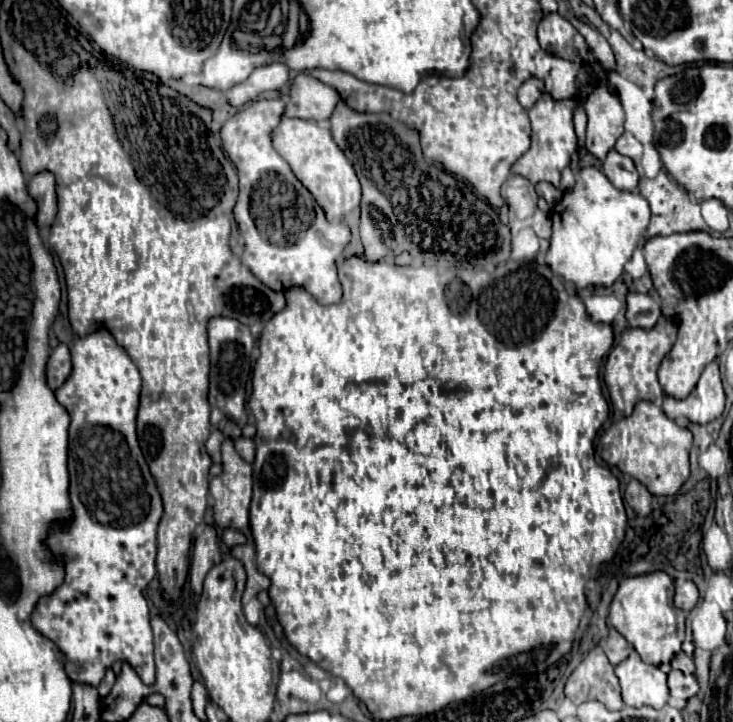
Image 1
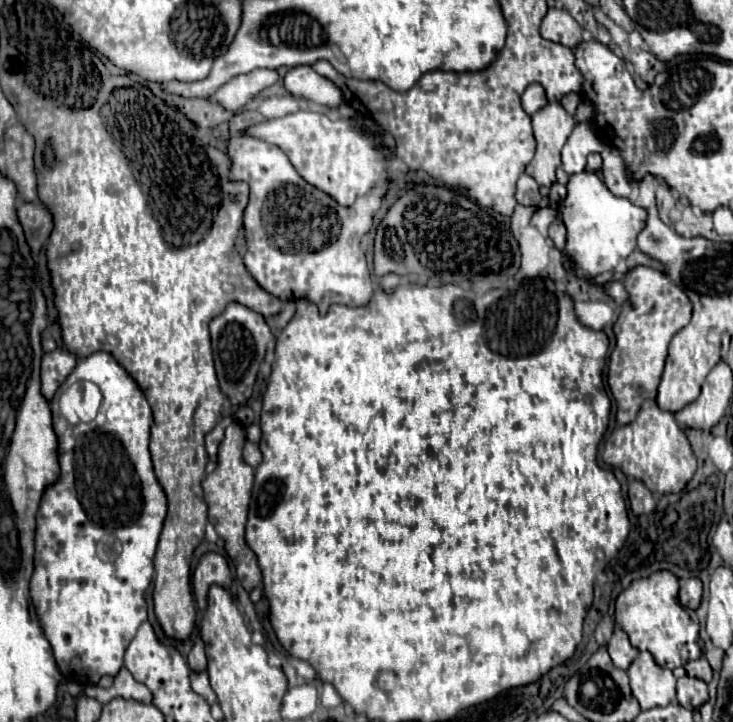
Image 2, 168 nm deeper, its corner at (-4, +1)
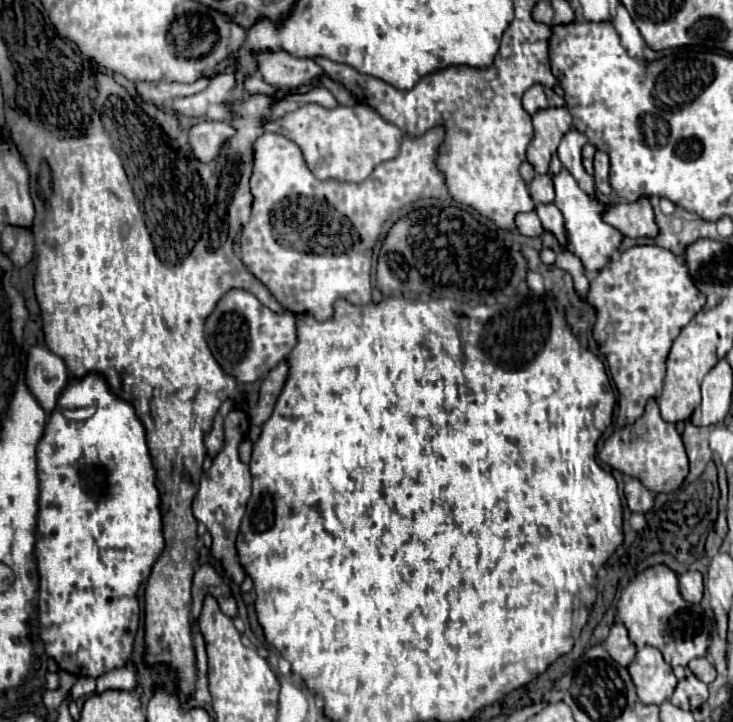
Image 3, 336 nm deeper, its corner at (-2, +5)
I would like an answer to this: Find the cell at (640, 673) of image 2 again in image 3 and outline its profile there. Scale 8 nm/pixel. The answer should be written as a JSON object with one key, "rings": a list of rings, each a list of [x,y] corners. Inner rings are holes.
{"rings":[[[645,646],[637,652],[629,672],[637,686],[637,696],[643,704],[663,704],[671,698],[677,686],[677,678],[671,666],[653,646]]]}

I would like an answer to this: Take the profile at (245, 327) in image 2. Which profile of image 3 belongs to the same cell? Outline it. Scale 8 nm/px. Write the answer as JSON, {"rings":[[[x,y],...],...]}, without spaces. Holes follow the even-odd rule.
{"rings":[[[233,288],[229,290],[215,306],[215,310],[211,312],[211,316],[205,322],[205,336],[207,336],[207,344],[213,352],[213,356],[219,360],[221,368],[227,374],[233,374],[239,382],[255,382],[259,378],[259,374],[263,374],[265,370],[269,372],[271,368],[275,368],[297,344],[297,332],[295,332],[295,316],[291,312],[283,312],[277,314],[273,310],[269,310],[267,306],[263,306],[251,292],[241,290],[241,288]]]}

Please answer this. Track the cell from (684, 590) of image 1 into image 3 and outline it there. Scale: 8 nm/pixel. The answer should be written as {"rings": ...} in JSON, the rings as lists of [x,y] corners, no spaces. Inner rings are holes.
{"rings":[[[683,572],[679,574],[679,590],[687,602],[701,602],[703,596],[703,578],[701,572]]]}

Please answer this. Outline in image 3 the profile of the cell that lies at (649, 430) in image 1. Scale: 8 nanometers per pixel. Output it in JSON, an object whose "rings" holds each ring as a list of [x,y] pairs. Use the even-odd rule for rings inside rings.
{"rings":[[[655,400],[647,402],[645,414],[635,420],[635,424],[617,428],[605,440],[603,450],[599,450],[599,460],[627,476],[637,478],[647,490],[655,494],[677,490],[689,474],[689,462],[683,440],[675,430],[675,424],[669,424],[659,416],[659,406]]]}

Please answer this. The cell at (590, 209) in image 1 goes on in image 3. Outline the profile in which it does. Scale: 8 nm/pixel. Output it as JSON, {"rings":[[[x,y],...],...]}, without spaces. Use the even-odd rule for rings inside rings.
{"rings":[[[561,170],[557,176],[553,176],[553,186],[555,186],[555,200],[553,204],[561,210],[563,220],[565,220],[565,230],[567,230],[567,250],[573,252],[589,272],[599,272],[611,258],[611,254],[619,248],[623,234],[615,232],[609,224],[603,224],[601,212],[603,204],[597,200],[591,200],[575,182],[575,178],[569,174],[569,170]]]}

